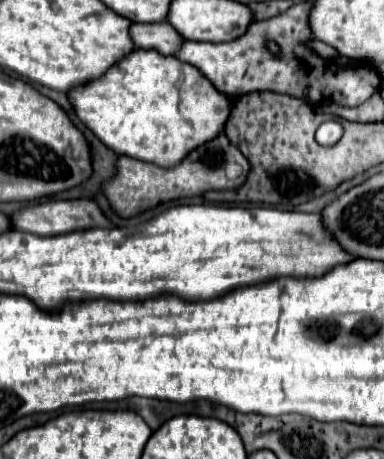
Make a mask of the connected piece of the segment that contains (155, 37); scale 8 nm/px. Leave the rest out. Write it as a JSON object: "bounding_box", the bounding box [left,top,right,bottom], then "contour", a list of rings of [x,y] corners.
{"bounding_box":[131,22,183,56],"contour":[[[167,22],[159,24],[133,24],[131,36],[137,48],[143,50],[157,50],[165,56],[175,56],[175,50],[183,44],[183,36],[173,30],[173,26],[167,26]]]}

